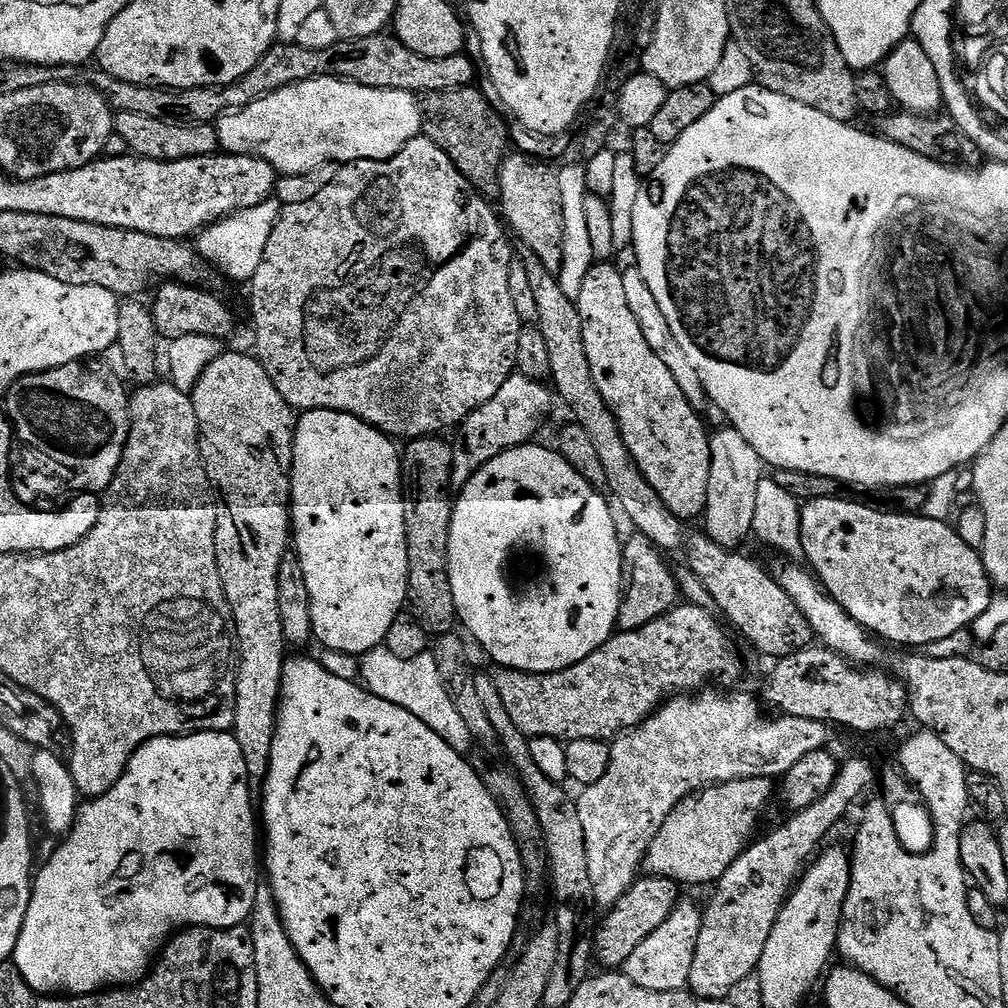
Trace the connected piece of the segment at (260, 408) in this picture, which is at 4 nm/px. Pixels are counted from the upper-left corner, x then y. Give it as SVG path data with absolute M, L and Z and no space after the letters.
M225 351L198 378L194 390L190 393L194 414L198 418L200 427L200 456L204 460L204 469L208 475L208 484L213 493L218 497L216 506L216 557L218 558L218 574L222 578L224 593L228 599L228 605L232 611L232 620L236 623L236 638L238 641L238 663L236 665L236 722L234 735L238 746L242 746L242 758L246 758L246 770L249 781L263 782L268 778L270 766L270 754L272 743L276 733L276 709L280 706L280 683L284 673L286 659L286 645L282 634L282 614L278 614L278 570L285 552L290 548L290 505L292 503L292 451L294 450L294 438L296 437L297 413L278 394L278 386L270 382L270 374L266 374L264 367L260 365L255 355L244 352Z

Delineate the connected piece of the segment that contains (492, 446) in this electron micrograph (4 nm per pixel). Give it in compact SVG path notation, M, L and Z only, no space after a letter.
M513 374L478 410L474 410L464 419L455 433L456 440L452 444L452 488L462 490L498 454L511 448L521 448L522 445L535 441L552 408L554 396L539 380L531 380L519 374Z

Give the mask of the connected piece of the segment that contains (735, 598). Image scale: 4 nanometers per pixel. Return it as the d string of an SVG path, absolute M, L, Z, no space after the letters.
M707 534L699 535L687 537L686 547L682 552L688 559L685 560L686 567L698 574L698 582L706 586L706 594L710 594L715 611L733 629L736 627L762 655L772 656L771 658L801 652L813 643L812 630L805 622L803 614L782 591L770 572L768 576L767 570L748 556L736 556L740 554L721 548Z

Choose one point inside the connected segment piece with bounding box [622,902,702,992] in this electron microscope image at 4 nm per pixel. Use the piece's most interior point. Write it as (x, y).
(662, 963)

